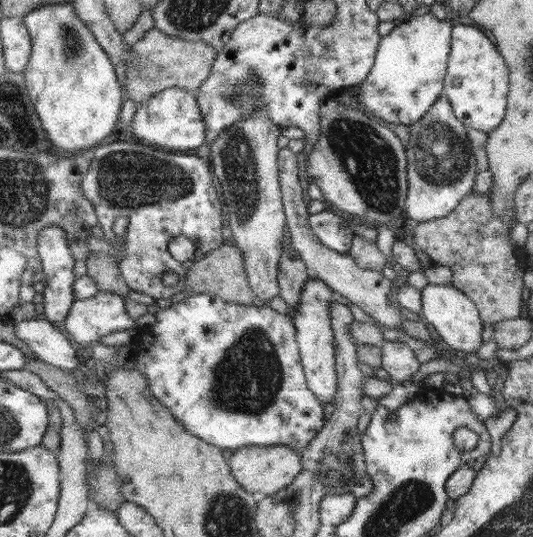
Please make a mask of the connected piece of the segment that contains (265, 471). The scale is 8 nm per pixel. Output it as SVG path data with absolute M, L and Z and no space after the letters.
M248 445L234 451L229 458L229 465L236 480L253 493L260 491L268 496L286 489L293 480L304 470L302 456L297 455L289 446L259 446Z

